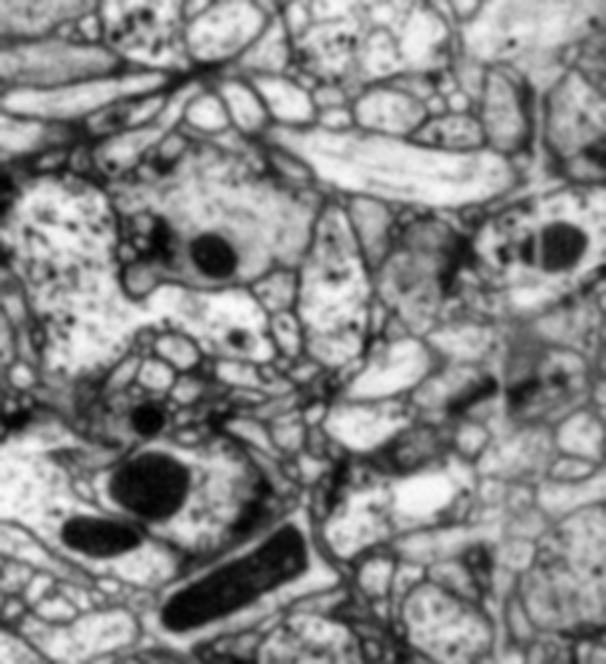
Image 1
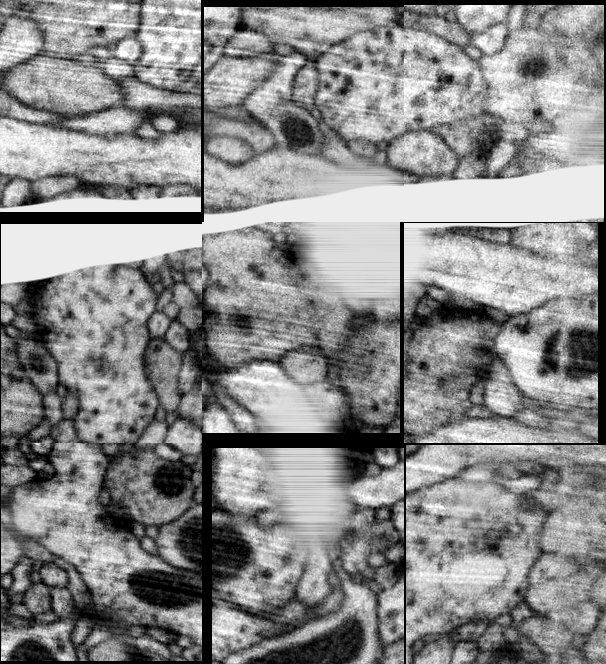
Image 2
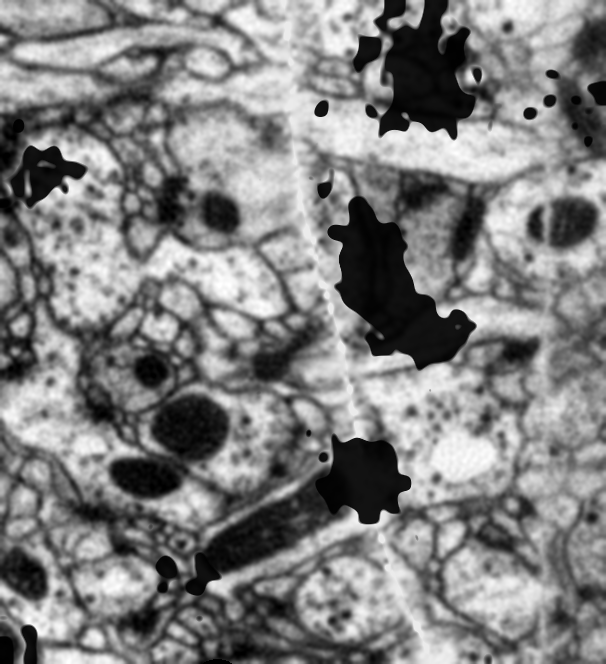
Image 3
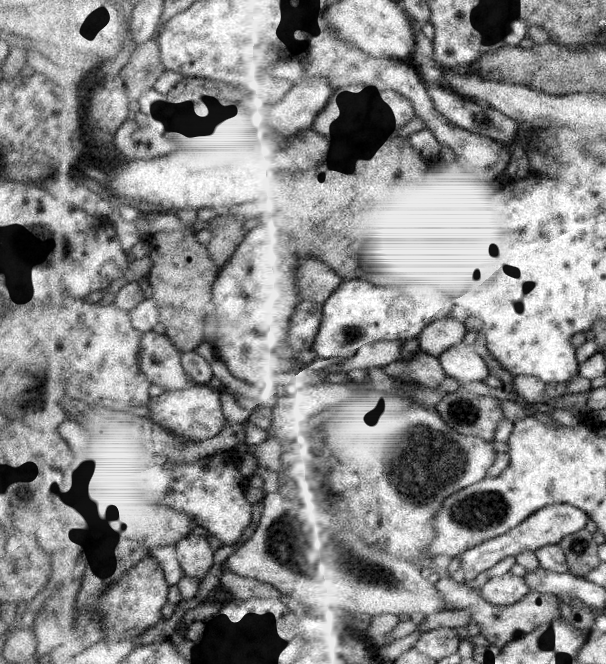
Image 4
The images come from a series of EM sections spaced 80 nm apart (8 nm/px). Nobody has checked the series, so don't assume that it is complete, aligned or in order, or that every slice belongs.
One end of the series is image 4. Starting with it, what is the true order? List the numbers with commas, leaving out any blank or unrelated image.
4, 1, 3, 2

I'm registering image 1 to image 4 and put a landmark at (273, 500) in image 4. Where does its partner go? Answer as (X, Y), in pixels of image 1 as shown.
(301, 514)

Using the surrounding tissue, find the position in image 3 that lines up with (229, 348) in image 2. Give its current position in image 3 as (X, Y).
(209, 243)

